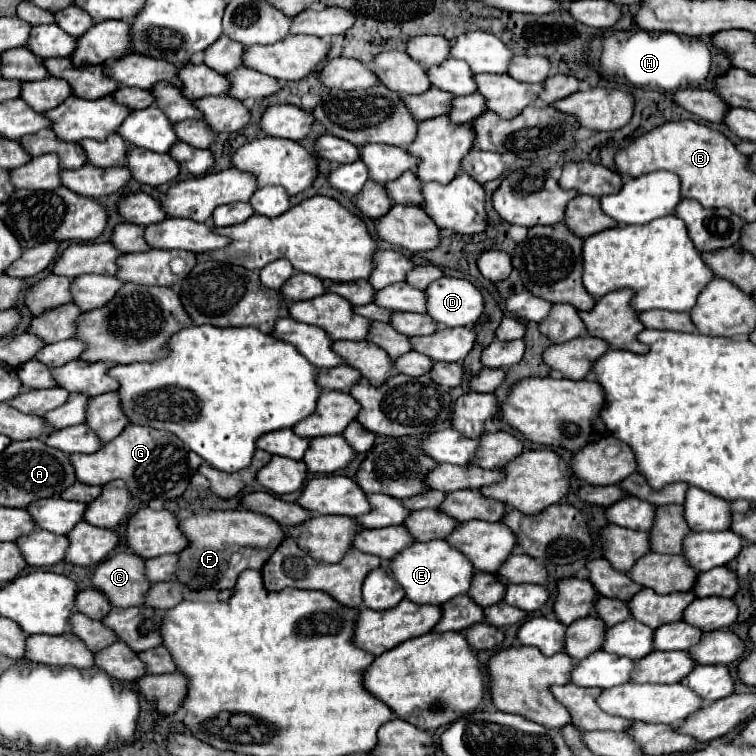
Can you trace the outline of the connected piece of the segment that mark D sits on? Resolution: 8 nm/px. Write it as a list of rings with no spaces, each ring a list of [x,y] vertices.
[[[439,278],[429,284],[427,314],[439,326],[467,326],[471,328],[483,312],[483,296],[469,282],[461,278]]]

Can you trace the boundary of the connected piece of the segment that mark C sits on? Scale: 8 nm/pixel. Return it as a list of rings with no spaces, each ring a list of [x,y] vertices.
[[[113,554],[107,560],[99,562],[91,572],[91,584],[93,588],[101,590],[107,596],[107,600],[117,608],[143,604],[143,596],[151,586],[143,572],[143,560],[135,554]]]

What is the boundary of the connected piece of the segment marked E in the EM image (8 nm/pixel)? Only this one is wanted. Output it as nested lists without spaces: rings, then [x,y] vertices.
[[[431,540],[431,542],[417,542],[413,548],[405,548],[387,564],[389,574],[401,588],[405,596],[415,604],[443,604],[459,594],[465,594],[471,586],[471,578],[475,574],[473,564],[445,540]]]

